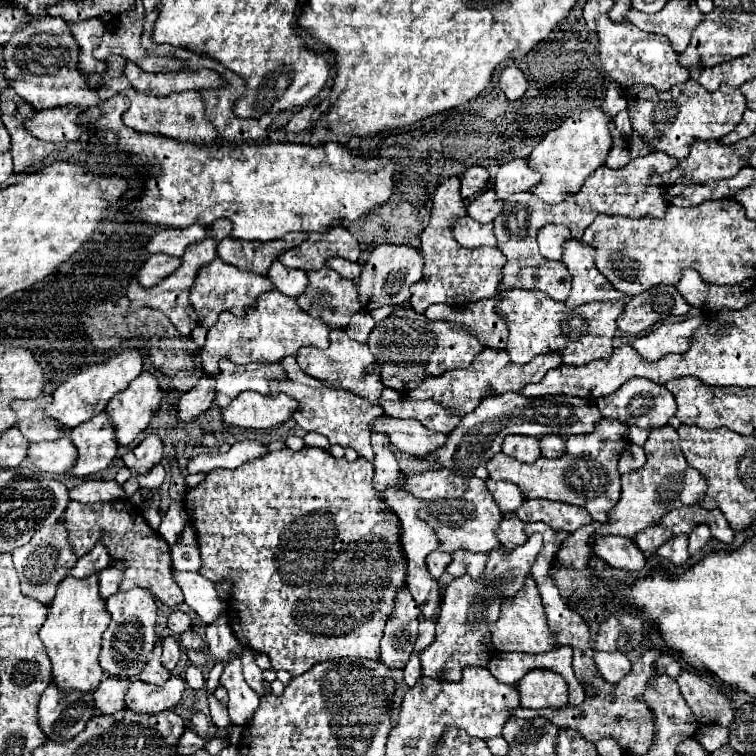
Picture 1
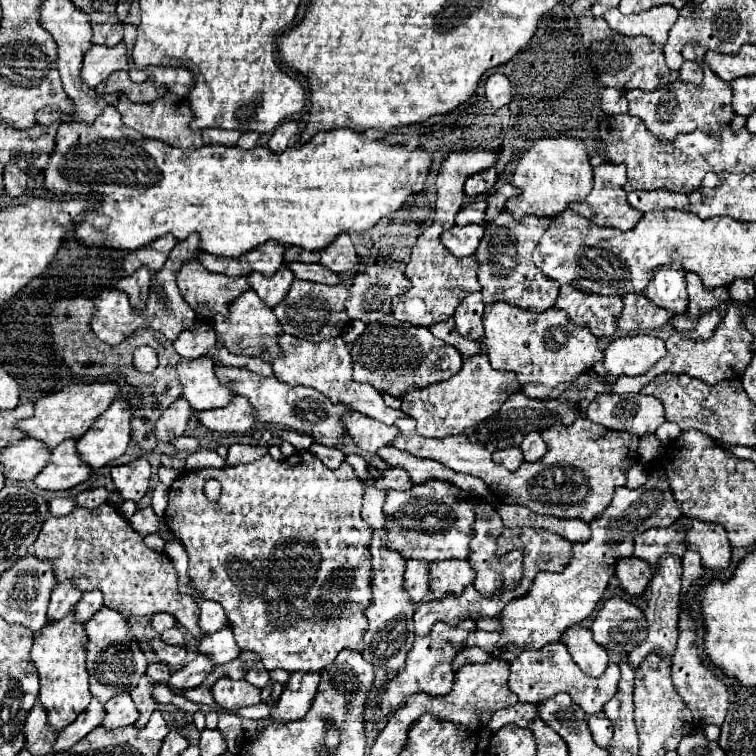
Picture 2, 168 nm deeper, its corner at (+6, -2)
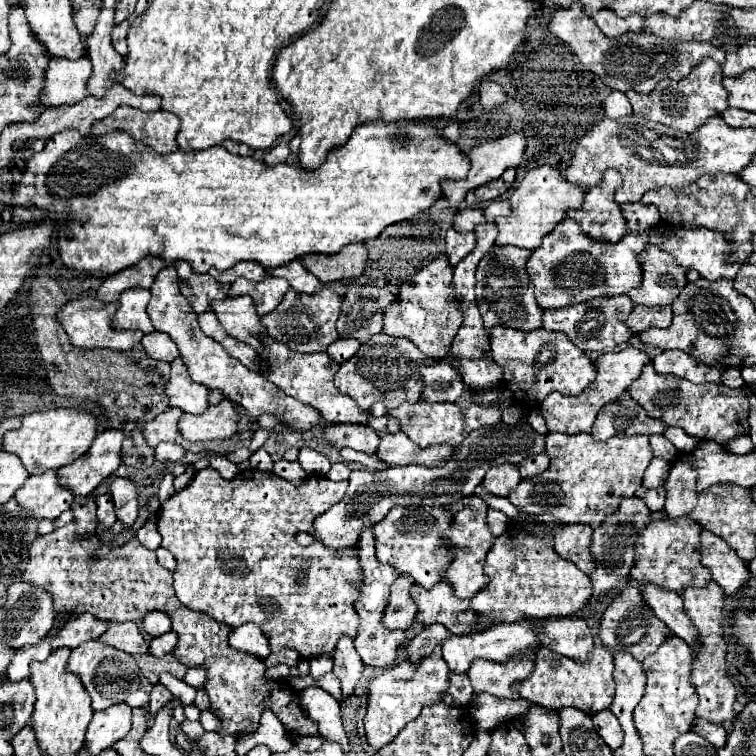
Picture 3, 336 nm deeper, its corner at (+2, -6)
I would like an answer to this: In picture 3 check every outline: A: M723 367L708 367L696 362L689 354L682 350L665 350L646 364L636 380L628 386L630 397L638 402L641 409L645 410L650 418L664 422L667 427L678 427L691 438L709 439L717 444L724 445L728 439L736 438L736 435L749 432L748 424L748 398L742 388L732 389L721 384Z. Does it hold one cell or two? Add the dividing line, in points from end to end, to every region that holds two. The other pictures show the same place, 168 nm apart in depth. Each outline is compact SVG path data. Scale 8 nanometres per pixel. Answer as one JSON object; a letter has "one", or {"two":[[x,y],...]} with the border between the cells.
{"A":{"two":[[652,360],[653,367],[659,373],[683,377],[694,383],[720,383]]}}

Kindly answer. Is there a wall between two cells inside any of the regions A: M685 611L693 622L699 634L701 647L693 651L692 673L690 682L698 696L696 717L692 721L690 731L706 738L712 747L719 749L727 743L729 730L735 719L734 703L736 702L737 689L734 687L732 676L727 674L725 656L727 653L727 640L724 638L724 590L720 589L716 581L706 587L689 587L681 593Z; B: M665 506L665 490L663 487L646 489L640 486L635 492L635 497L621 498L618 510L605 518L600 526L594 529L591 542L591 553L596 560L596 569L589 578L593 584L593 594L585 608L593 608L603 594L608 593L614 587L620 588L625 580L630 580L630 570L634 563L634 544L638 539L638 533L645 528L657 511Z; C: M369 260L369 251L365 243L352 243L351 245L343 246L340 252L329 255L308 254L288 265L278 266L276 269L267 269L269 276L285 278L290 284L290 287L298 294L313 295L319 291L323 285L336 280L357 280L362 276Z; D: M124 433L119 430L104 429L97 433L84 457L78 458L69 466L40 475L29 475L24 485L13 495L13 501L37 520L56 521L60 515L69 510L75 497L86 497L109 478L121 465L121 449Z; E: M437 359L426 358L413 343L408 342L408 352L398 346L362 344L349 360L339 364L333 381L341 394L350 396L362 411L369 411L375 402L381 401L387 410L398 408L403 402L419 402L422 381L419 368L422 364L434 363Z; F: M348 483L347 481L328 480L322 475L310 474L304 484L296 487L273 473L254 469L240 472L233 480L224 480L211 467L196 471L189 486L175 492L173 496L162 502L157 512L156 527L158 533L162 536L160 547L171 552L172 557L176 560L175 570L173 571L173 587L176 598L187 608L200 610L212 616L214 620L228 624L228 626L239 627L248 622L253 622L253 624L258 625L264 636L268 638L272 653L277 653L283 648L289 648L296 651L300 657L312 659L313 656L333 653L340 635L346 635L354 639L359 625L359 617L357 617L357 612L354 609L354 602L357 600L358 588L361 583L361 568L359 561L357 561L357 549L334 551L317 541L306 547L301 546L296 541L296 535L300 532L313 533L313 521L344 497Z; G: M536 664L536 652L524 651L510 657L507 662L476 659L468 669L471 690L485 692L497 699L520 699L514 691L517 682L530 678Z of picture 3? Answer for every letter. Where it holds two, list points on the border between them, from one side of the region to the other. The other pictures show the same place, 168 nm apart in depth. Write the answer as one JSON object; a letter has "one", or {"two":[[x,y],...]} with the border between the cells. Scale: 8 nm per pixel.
{"A":{"two":[[697,717],[704,717],[726,726]]},"B":{"two":[[635,497],[638,497],[653,514]]},"C":{"two":[[300,259],[299,261],[323,284]]},"D":{"two":[[56,471],[56,482],[75,496]]},"E":"one","F":"one","G":"one"}

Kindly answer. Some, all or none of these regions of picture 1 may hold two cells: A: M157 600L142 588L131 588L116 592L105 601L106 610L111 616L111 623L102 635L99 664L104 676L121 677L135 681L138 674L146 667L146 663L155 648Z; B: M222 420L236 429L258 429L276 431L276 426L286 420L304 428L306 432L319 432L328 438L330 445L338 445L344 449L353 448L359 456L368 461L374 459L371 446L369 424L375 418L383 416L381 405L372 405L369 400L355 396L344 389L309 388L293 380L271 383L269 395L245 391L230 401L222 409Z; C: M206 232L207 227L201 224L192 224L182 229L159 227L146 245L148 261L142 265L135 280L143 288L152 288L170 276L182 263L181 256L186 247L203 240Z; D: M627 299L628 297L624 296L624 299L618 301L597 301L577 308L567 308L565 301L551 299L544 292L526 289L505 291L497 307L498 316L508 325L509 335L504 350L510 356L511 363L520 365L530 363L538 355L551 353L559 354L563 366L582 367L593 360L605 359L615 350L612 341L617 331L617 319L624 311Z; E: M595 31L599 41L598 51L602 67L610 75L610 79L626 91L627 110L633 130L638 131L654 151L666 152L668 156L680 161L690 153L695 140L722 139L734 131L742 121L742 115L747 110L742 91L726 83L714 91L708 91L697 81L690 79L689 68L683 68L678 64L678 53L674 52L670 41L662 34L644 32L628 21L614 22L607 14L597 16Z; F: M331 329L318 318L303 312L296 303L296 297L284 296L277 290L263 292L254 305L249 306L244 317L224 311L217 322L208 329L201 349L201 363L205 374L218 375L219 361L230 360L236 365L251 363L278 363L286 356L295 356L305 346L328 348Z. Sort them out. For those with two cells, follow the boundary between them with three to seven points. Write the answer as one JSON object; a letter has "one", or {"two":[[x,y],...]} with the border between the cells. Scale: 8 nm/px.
{"A":"one","B":{"two":[[268,395],[285,393],[297,402],[292,421]]},"C":{"two":[[149,255],[160,252],[180,257]]},"D":"one","E":{"two":[[689,78],[675,83],[664,91],[644,83],[636,83],[626,91]]},"F":"one"}

